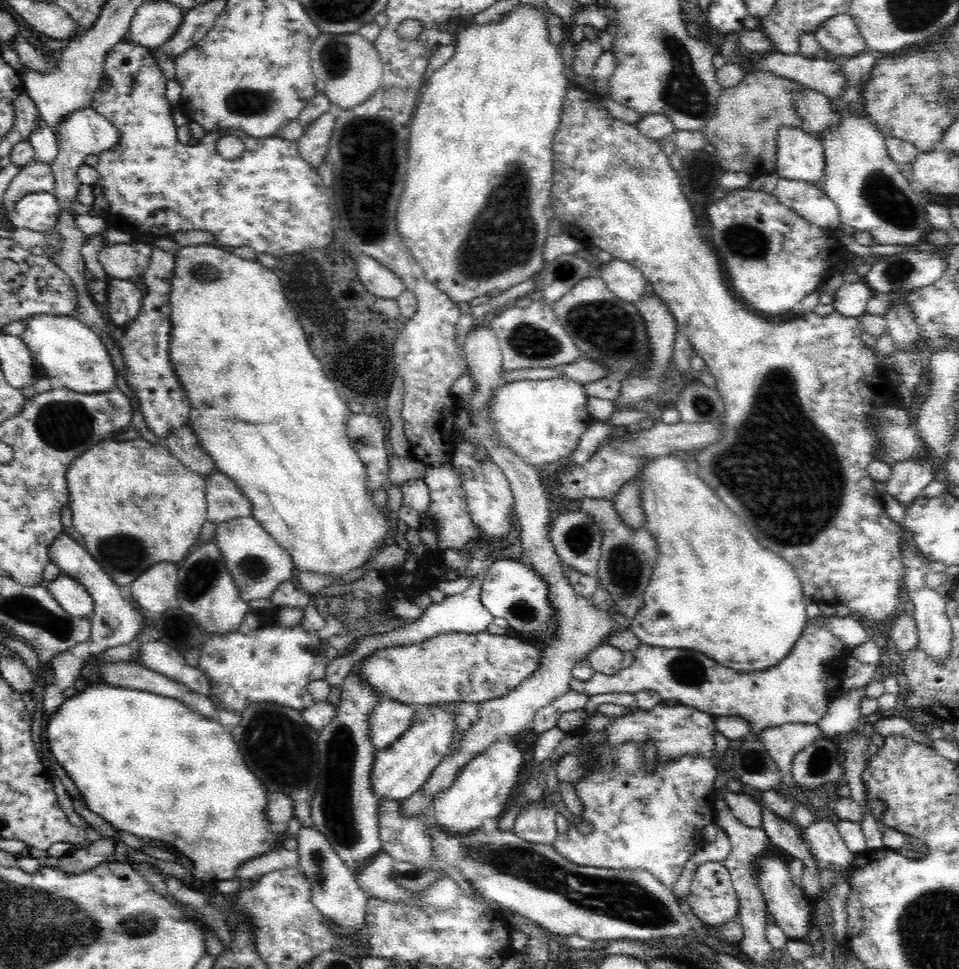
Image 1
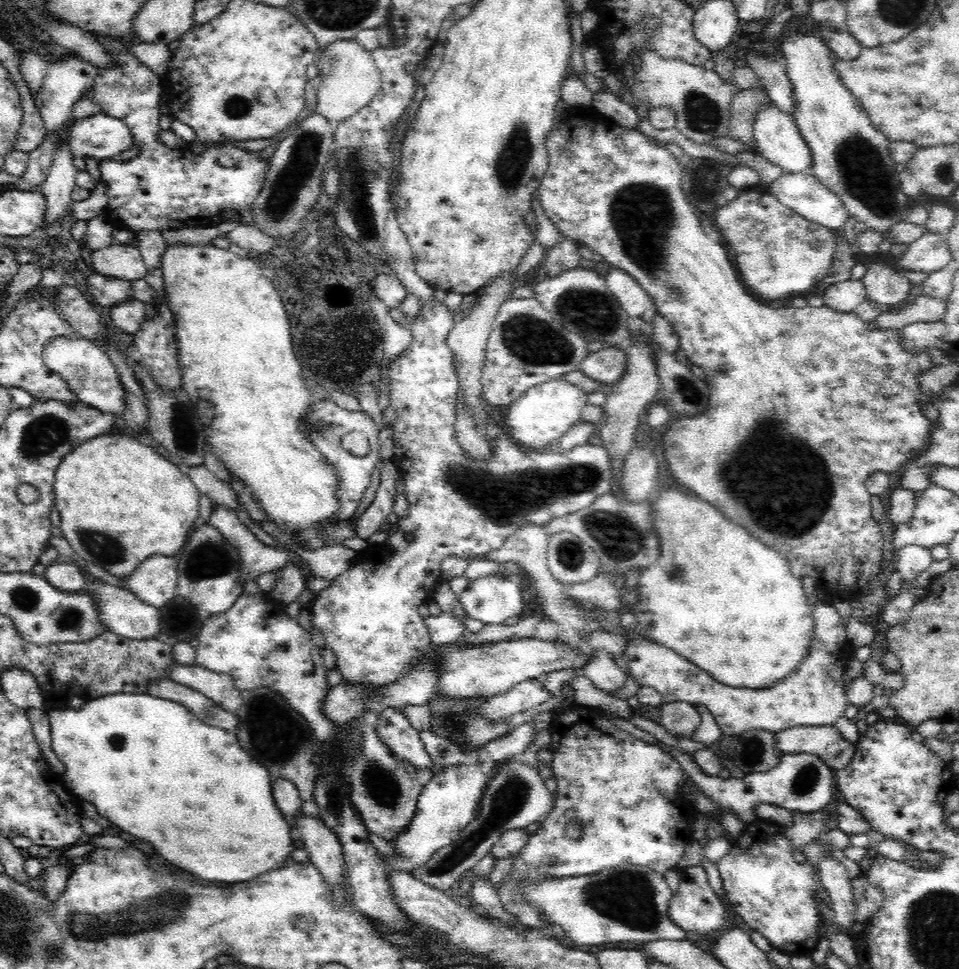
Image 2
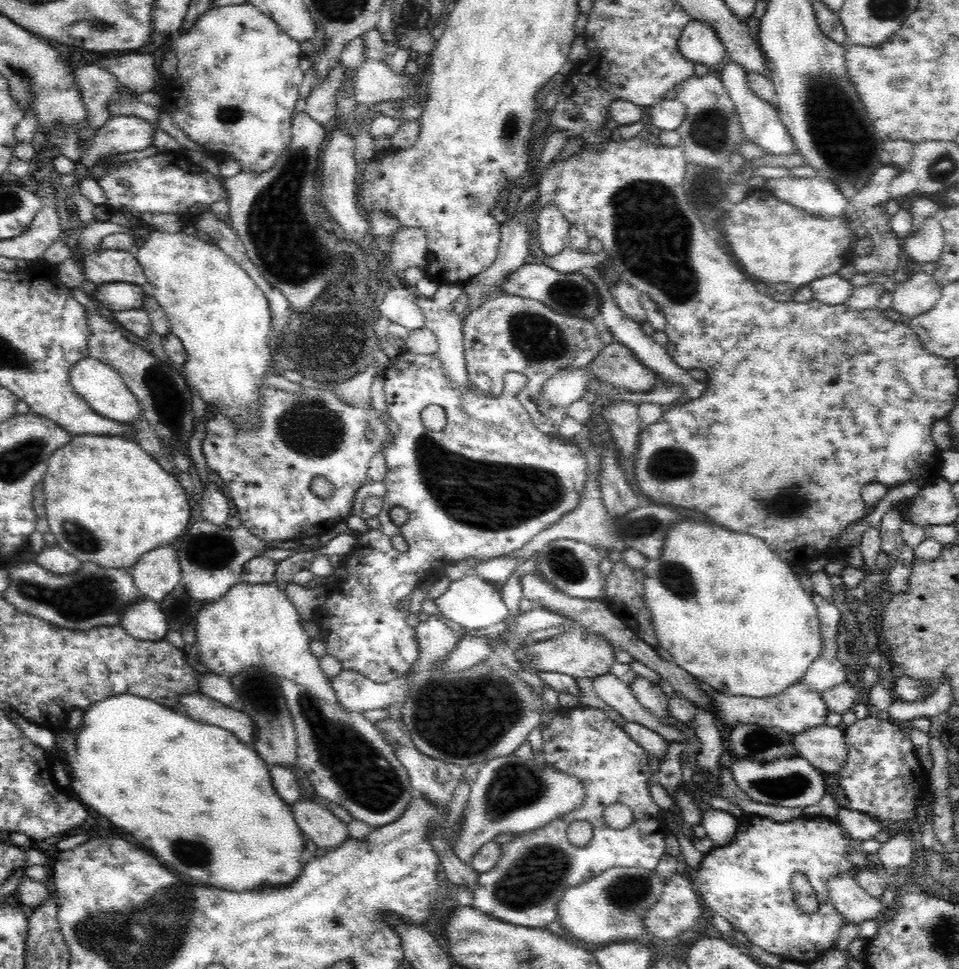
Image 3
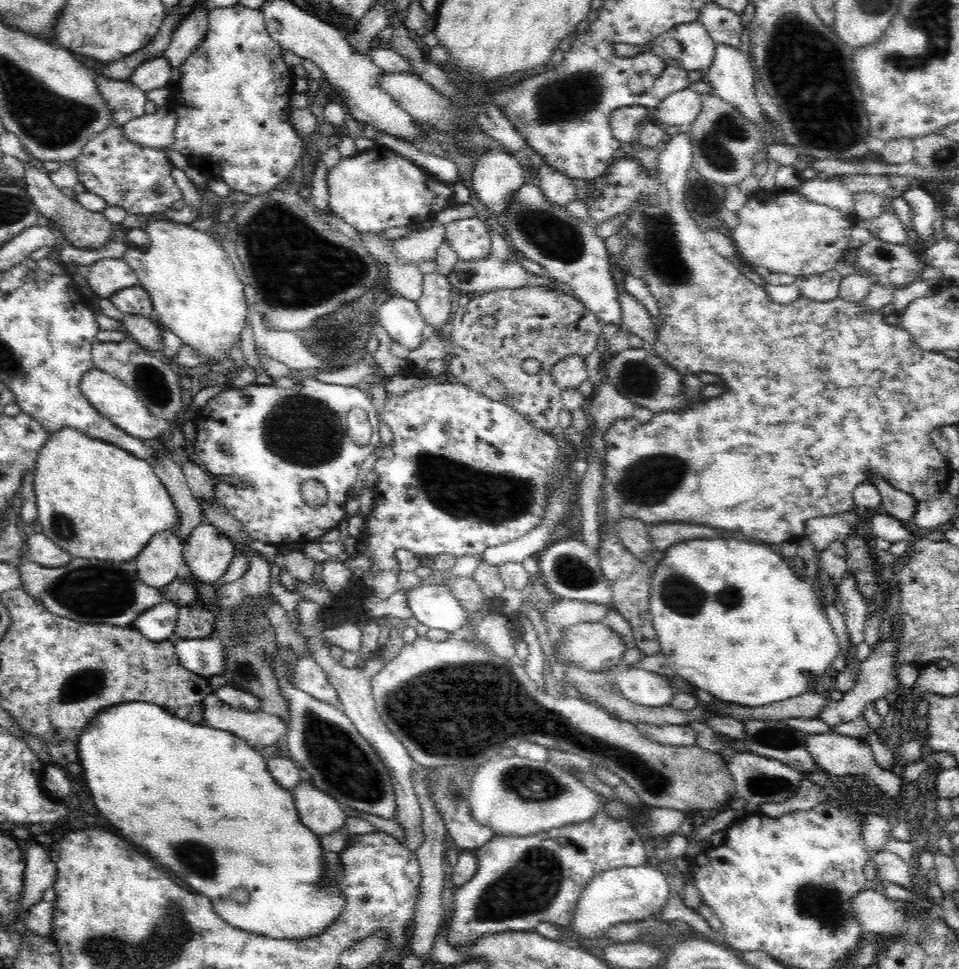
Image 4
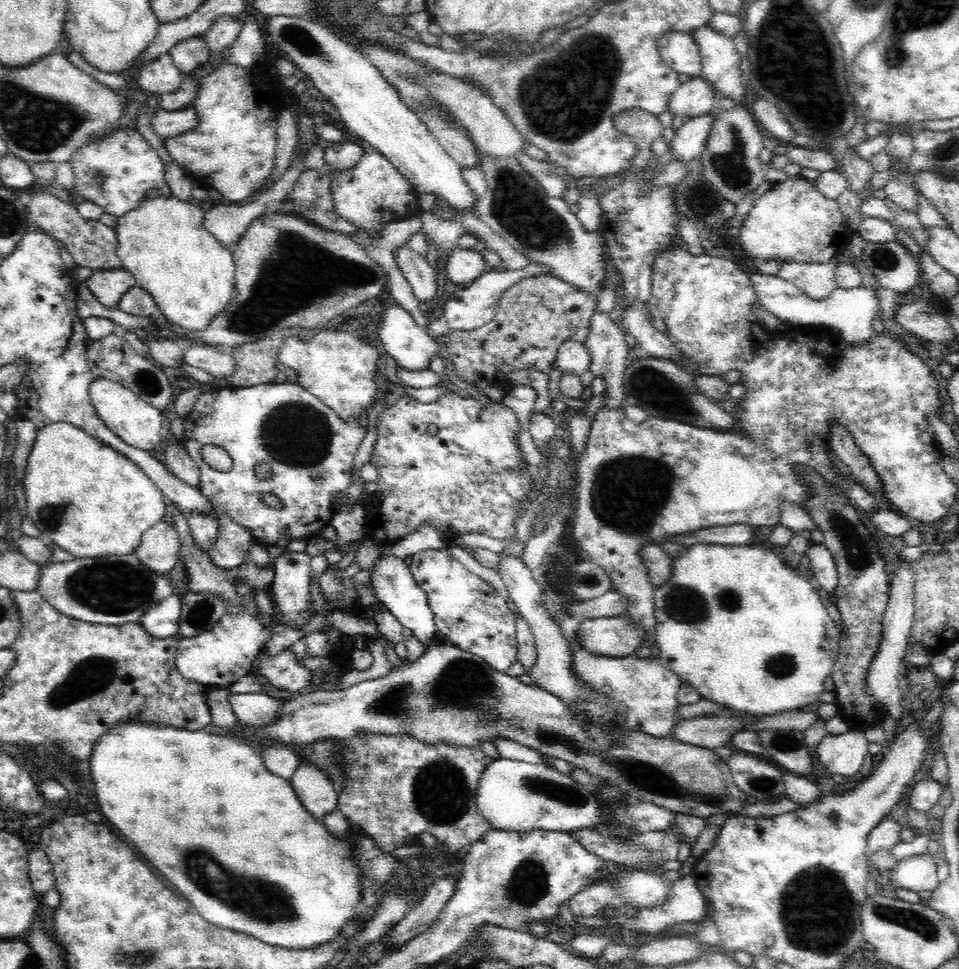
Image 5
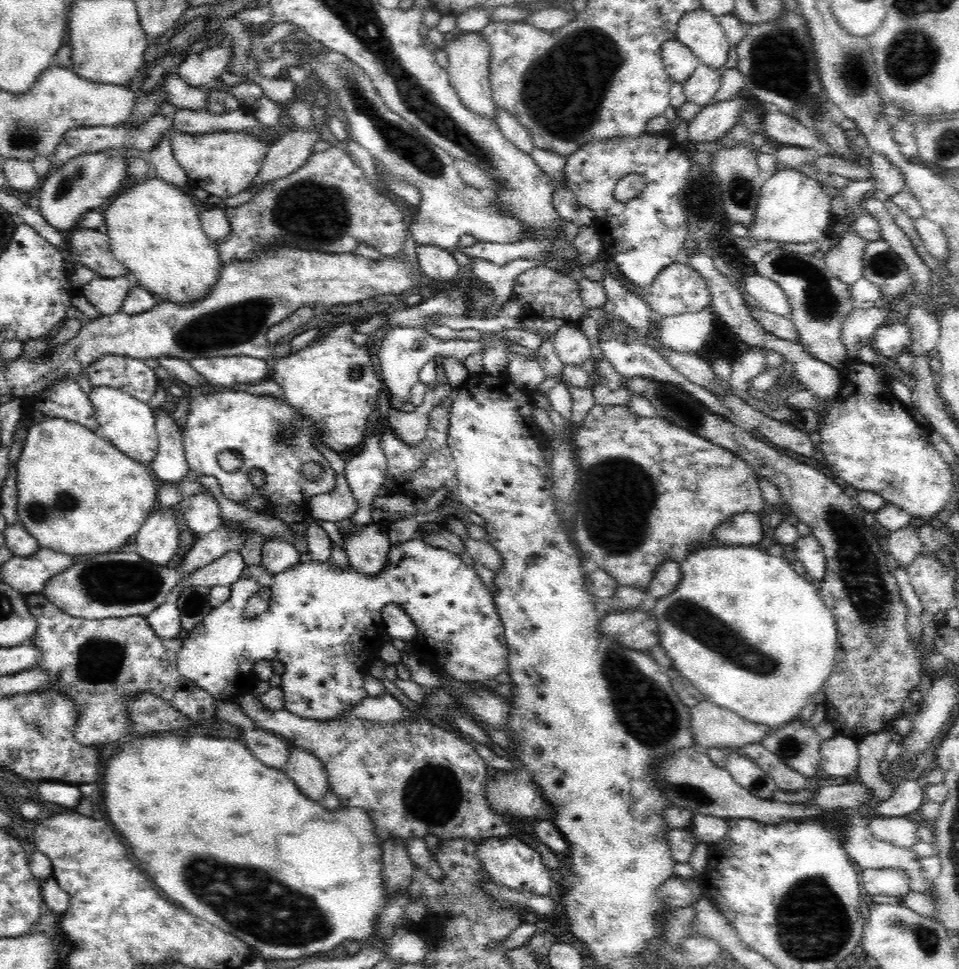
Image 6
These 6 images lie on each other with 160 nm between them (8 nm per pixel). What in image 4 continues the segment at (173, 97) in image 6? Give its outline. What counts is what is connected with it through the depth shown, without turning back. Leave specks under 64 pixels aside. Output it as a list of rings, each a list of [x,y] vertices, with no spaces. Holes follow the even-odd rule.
[[[165,56],[154,57],[137,66],[128,80],[146,93],[162,87],[170,87],[173,85],[170,78],[172,67]]]

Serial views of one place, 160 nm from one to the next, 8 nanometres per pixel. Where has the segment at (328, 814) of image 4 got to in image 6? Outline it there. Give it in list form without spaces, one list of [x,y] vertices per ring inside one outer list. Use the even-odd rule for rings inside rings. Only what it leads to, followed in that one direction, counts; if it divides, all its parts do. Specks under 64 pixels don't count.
[[[300,747],[290,749],[290,756],[288,756],[284,770],[302,794],[306,794],[314,802],[319,803],[323,800],[330,789],[328,772],[322,761]]]

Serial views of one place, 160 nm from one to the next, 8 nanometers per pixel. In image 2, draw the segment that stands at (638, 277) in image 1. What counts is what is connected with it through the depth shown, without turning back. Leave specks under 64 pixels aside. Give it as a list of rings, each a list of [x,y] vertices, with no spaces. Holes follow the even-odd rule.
[[[611,267],[605,277],[608,290],[616,296],[618,303],[631,319],[641,318],[646,310],[653,308],[653,302],[646,290],[634,277],[624,270]]]

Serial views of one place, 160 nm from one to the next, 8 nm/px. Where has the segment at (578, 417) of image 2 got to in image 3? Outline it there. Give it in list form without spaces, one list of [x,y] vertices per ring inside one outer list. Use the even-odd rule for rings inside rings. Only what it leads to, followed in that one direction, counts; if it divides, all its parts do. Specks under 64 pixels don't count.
[[[564,368],[558,370],[544,384],[544,388],[541,390],[541,399],[548,406],[555,406],[558,410],[566,411],[572,402],[583,398],[590,379],[584,373],[584,369]]]

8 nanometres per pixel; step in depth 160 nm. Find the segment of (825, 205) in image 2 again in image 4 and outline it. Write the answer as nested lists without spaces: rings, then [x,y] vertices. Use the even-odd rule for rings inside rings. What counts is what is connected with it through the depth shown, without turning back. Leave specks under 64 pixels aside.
[[[838,175],[831,180],[804,180],[796,192],[810,202],[831,206],[845,215],[853,216],[854,199],[852,193],[843,184],[844,176],[846,175]]]

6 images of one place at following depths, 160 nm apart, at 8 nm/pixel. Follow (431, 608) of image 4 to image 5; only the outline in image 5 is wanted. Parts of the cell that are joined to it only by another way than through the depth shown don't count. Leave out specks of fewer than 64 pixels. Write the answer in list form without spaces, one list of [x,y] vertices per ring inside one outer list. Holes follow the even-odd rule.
[[[384,555],[381,559],[376,560],[376,566],[371,573],[371,581],[378,602],[386,606],[386,609],[400,622],[402,628],[410,628],[413,635],[426,647],[432,645],[437,636],[435,615],[431,610],[427,594],[416,583],[408,564],[394,555]]]

